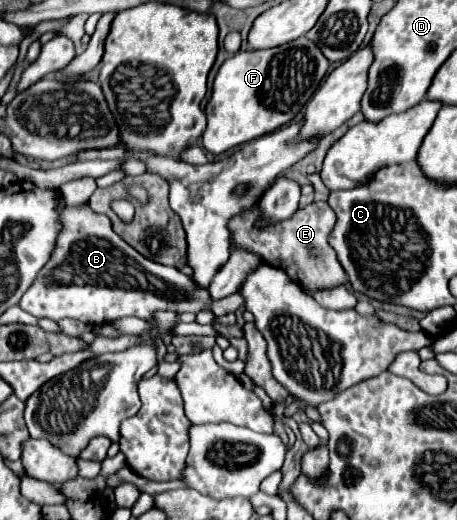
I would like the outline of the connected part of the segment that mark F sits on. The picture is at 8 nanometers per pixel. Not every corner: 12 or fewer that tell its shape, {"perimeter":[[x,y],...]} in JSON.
{"perimeter":[[306,36],[230,56],[202,146],[222,154],[288,124],[330,62]]}

